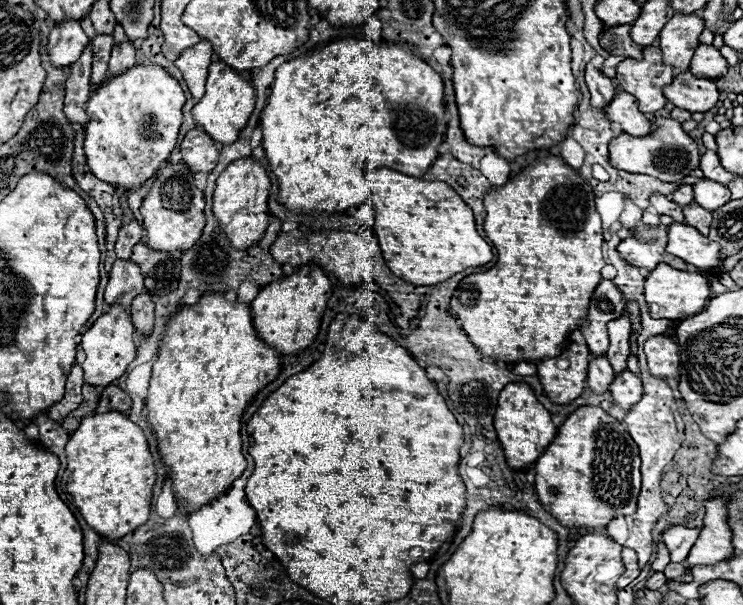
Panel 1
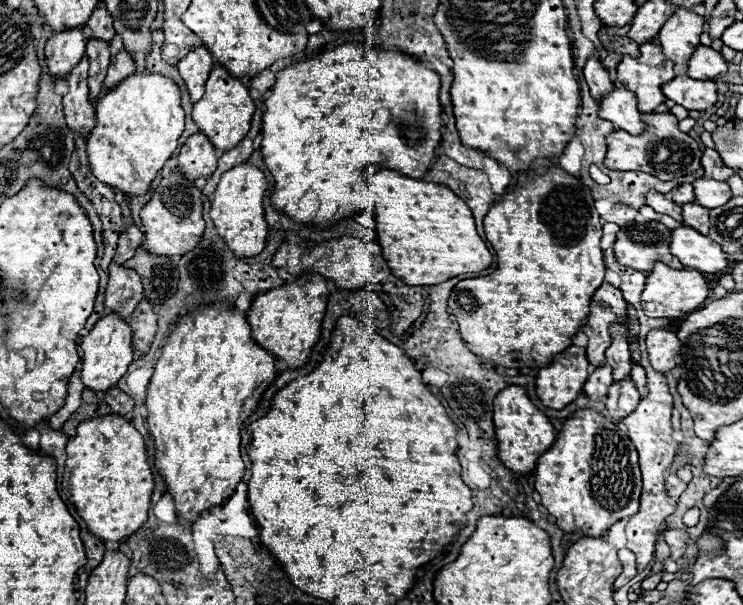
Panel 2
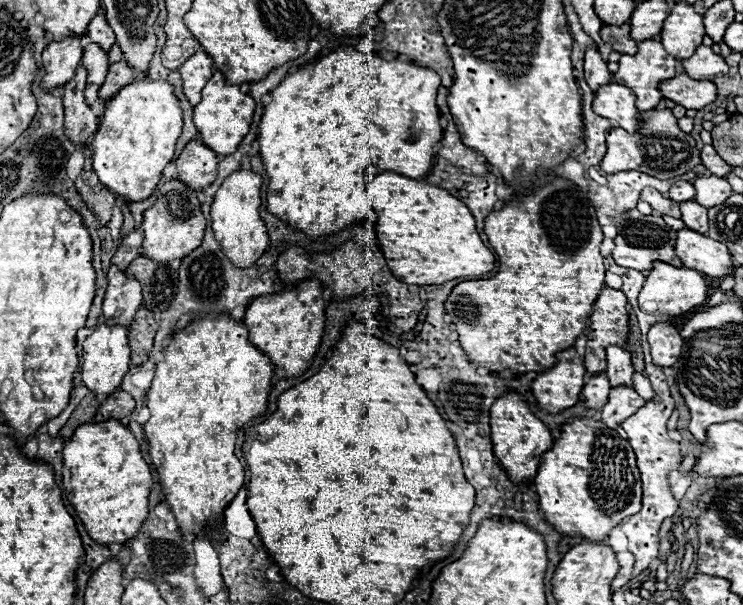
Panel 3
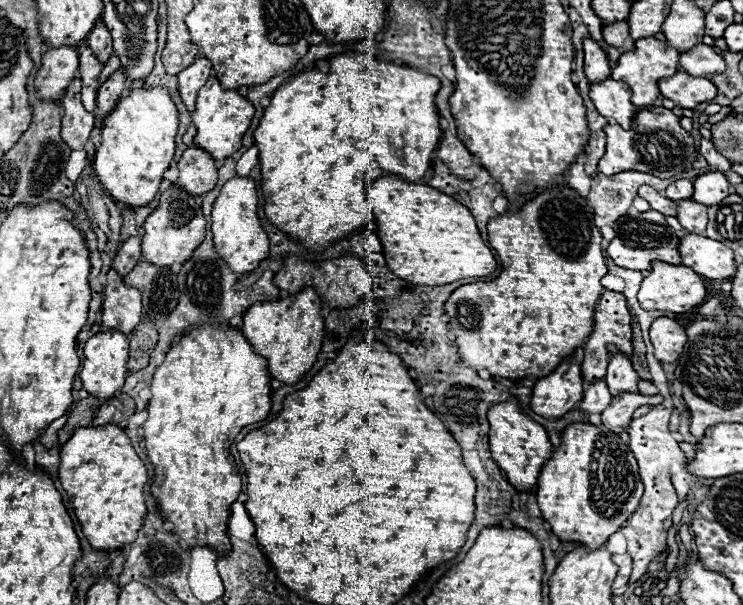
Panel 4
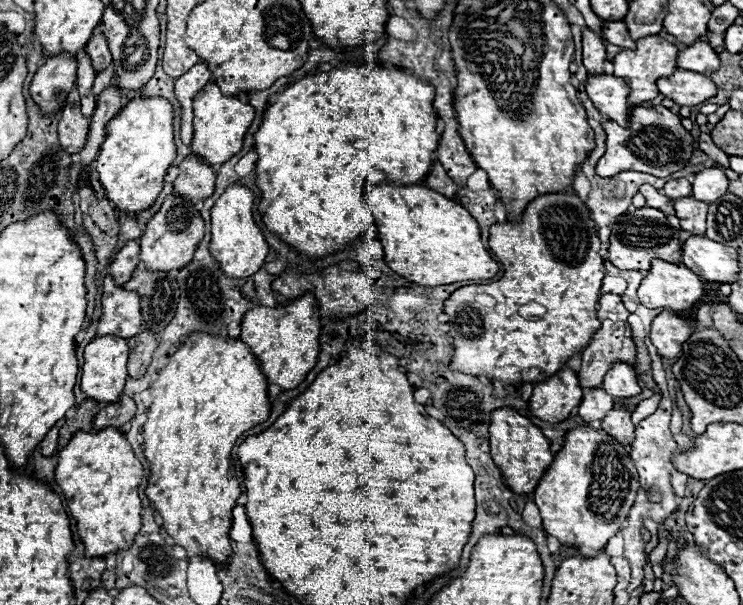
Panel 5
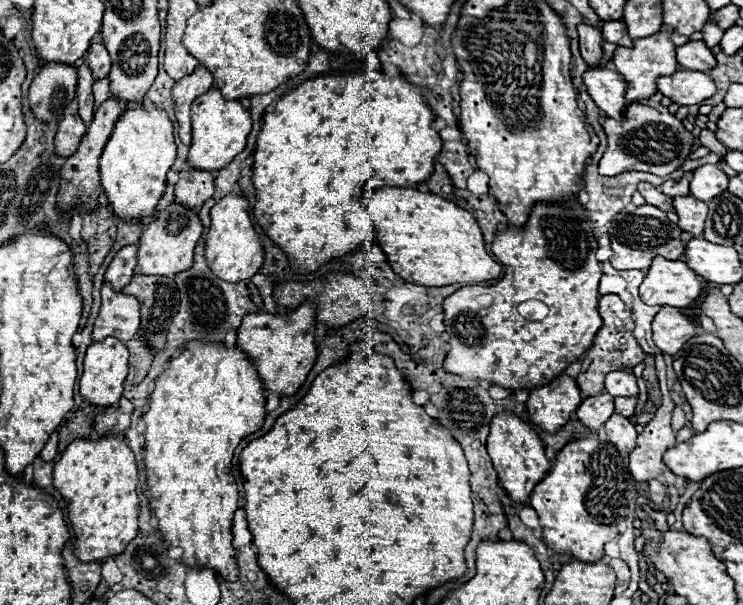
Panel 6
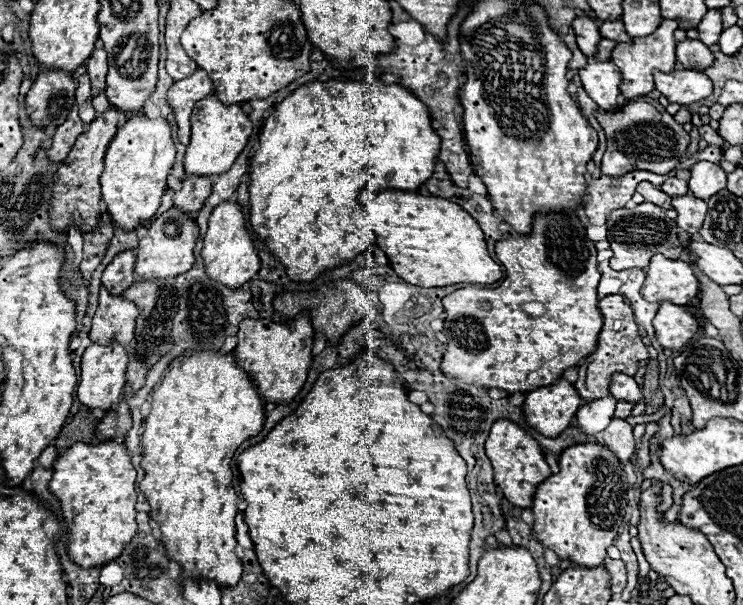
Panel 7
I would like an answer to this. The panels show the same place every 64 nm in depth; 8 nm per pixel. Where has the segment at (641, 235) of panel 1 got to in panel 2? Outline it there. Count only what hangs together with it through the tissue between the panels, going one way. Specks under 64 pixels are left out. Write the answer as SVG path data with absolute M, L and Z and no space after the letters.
M660 220L622 226L614 244L614 256L618 264L640 272L650 272L654 262L664 262L672 268L684 268L680 260L670 254L670 244L664 242L664 232L672 230Z

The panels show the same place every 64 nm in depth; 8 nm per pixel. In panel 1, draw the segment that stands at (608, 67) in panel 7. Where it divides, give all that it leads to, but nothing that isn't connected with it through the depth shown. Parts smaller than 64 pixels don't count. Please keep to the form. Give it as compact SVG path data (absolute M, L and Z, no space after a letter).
M618 92L612 98L612 102L604 108L604 114L612 122L618 122L626 134L632 134L632 136L650 134L650 122L638 110L638 102L636 102L636 98L632 94Z

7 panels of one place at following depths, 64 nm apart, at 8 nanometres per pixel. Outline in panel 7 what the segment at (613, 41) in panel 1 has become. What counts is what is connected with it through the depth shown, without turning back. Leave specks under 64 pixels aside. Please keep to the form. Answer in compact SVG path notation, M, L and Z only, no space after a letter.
M606 20L606 22L602 22L600 34L602 34L602 38L614 40L614 42L630 42L630 40L632 40L632 38L626 34L624 24L622 24L620 20L614 20L614 22Z

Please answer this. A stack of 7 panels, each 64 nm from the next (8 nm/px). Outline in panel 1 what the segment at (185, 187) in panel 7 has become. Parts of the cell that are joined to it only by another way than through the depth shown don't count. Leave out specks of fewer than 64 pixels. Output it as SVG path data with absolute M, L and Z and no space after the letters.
M200 128L190 130L180 144L182 162L190 168L190 172L212 172L218 164L218 148L208 134Z

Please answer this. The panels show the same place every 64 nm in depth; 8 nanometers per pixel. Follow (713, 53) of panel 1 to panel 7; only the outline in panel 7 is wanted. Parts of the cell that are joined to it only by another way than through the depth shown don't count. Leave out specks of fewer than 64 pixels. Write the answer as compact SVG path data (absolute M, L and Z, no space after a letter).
M692 38L678 42L676 58L688 70L704 70L706 66L710 66L714 62L714 54L708 50L708 46L698 40L692 40Z

